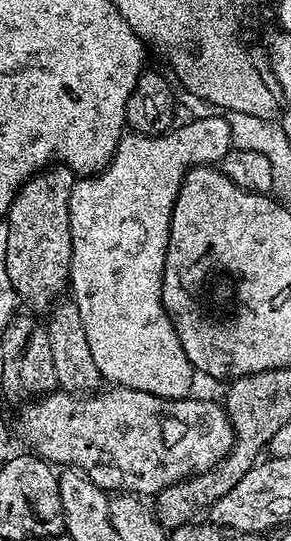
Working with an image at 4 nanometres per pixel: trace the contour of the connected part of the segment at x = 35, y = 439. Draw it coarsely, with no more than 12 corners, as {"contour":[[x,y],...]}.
{"contour":[[36,399],[21,438],[106,492],[156,496],[233,446],[220,401]]}

